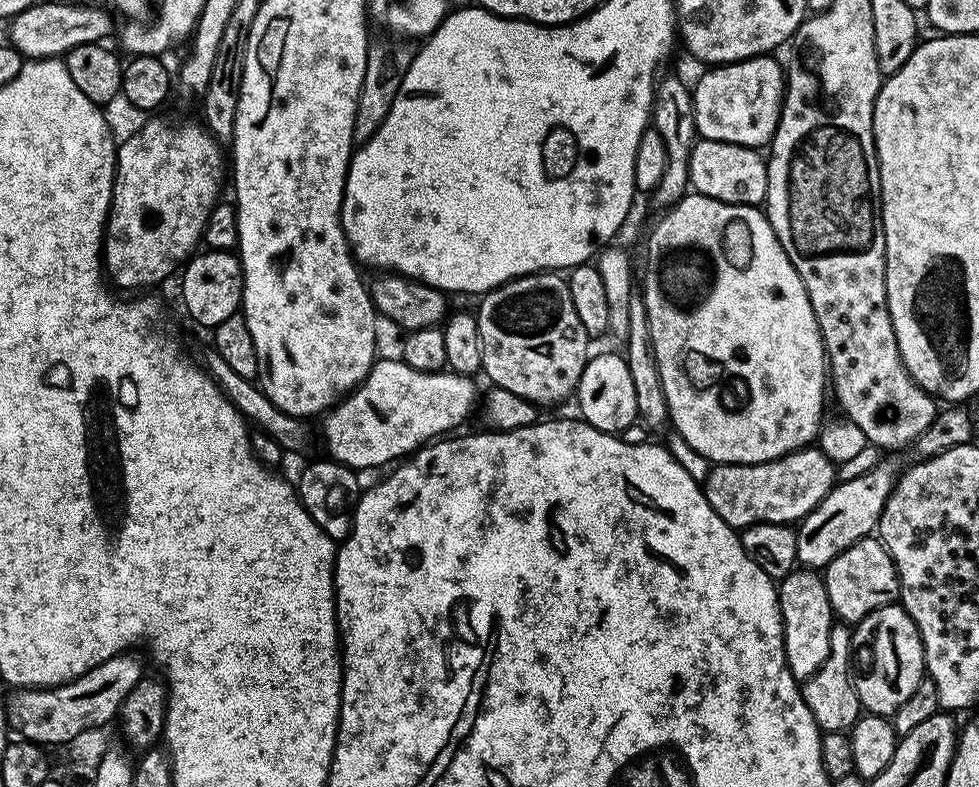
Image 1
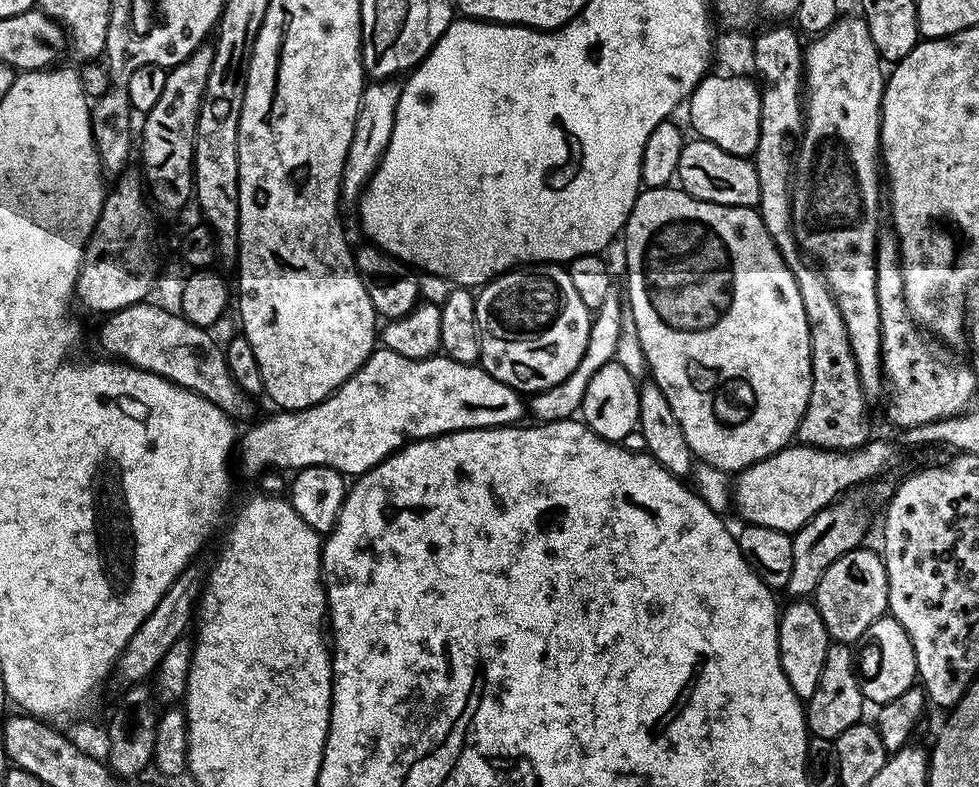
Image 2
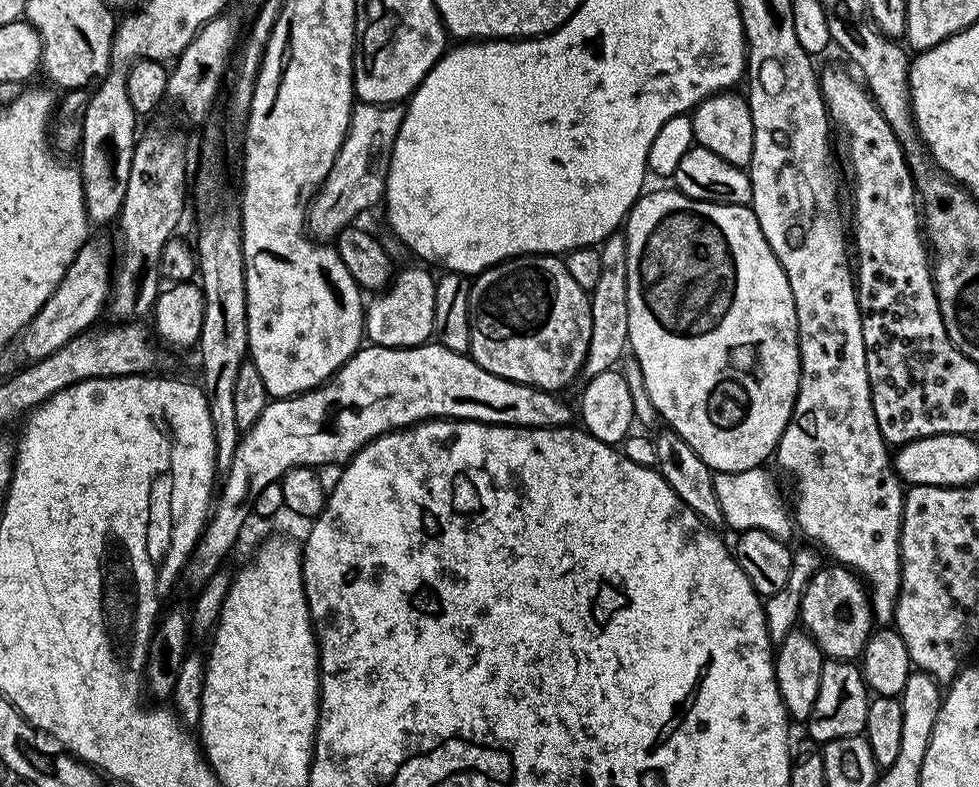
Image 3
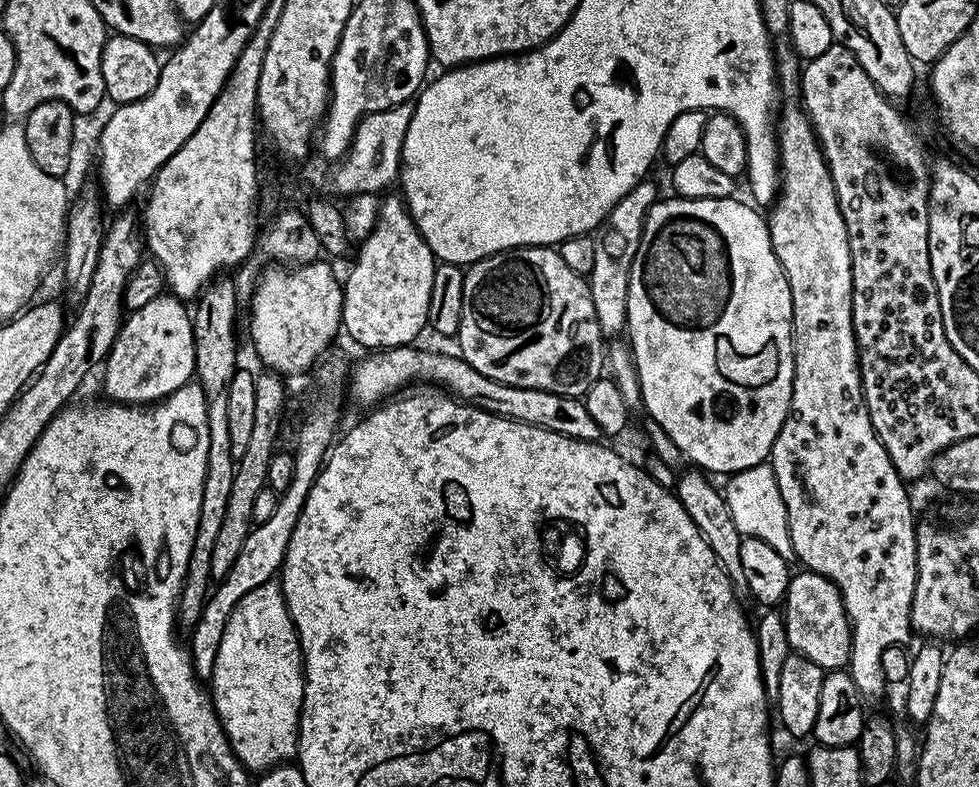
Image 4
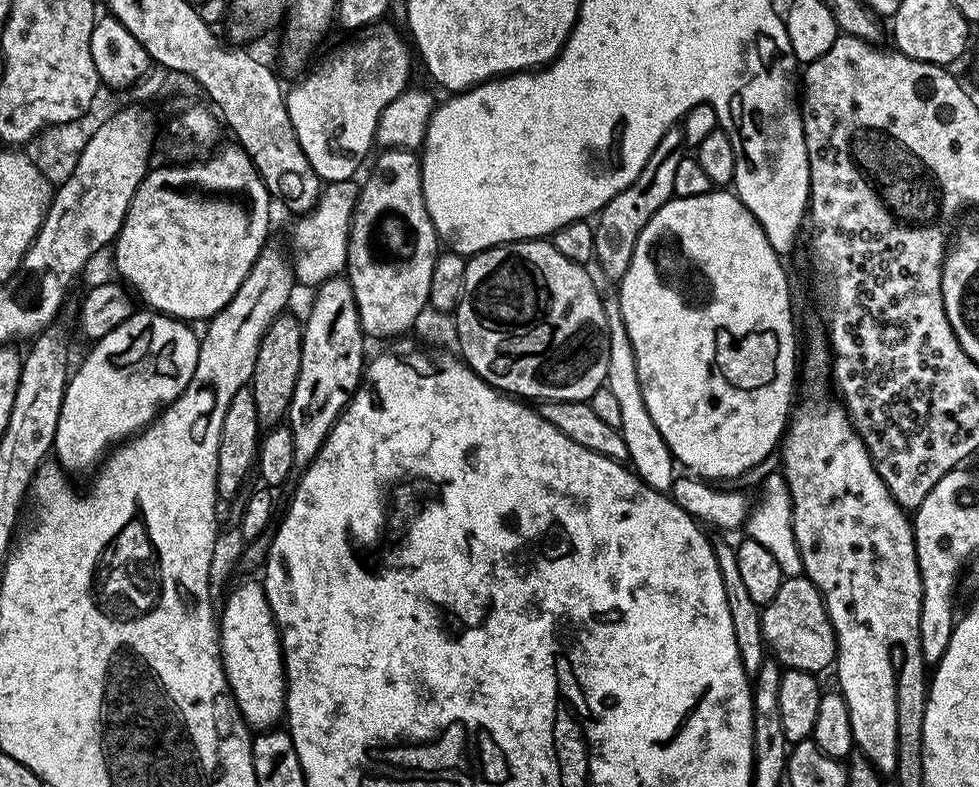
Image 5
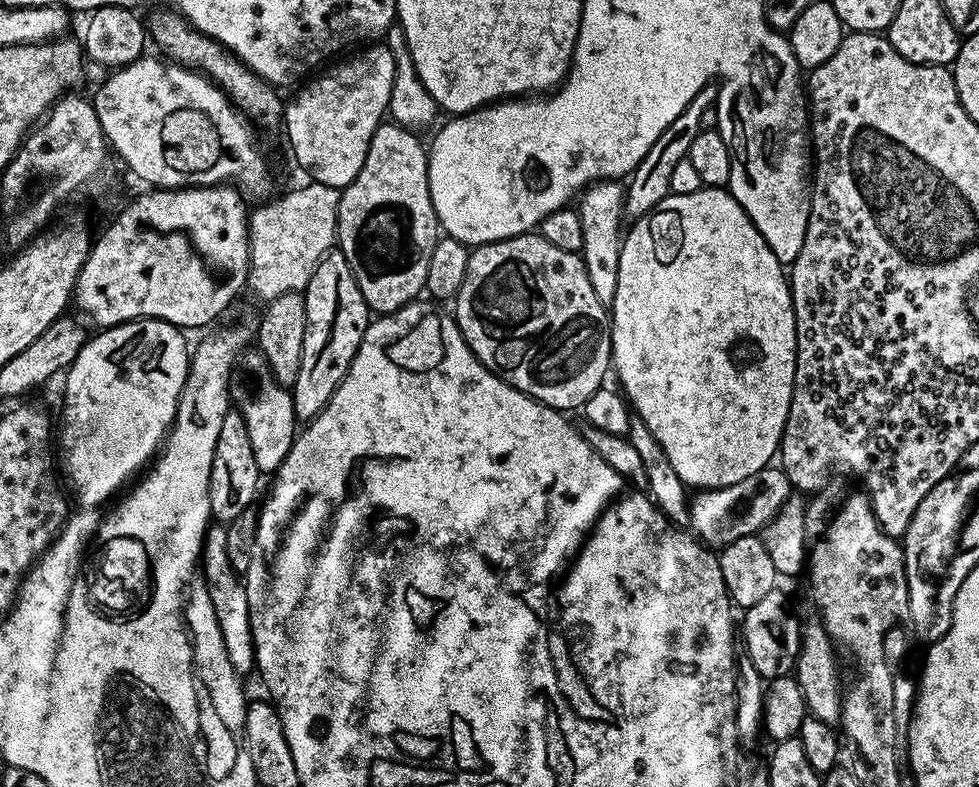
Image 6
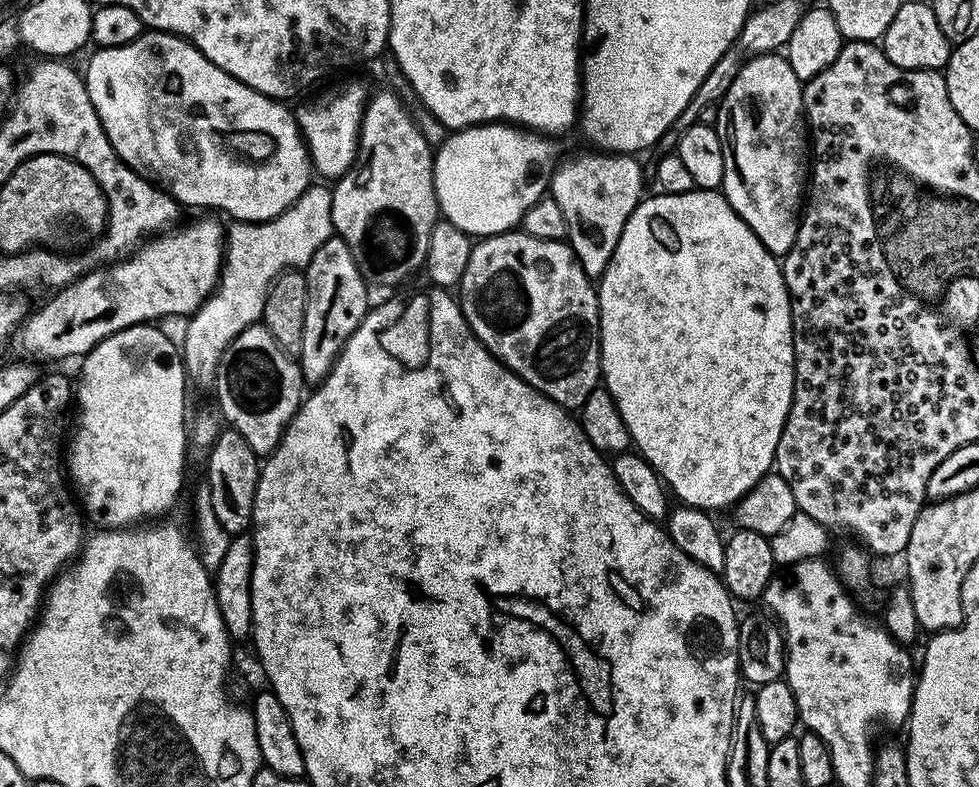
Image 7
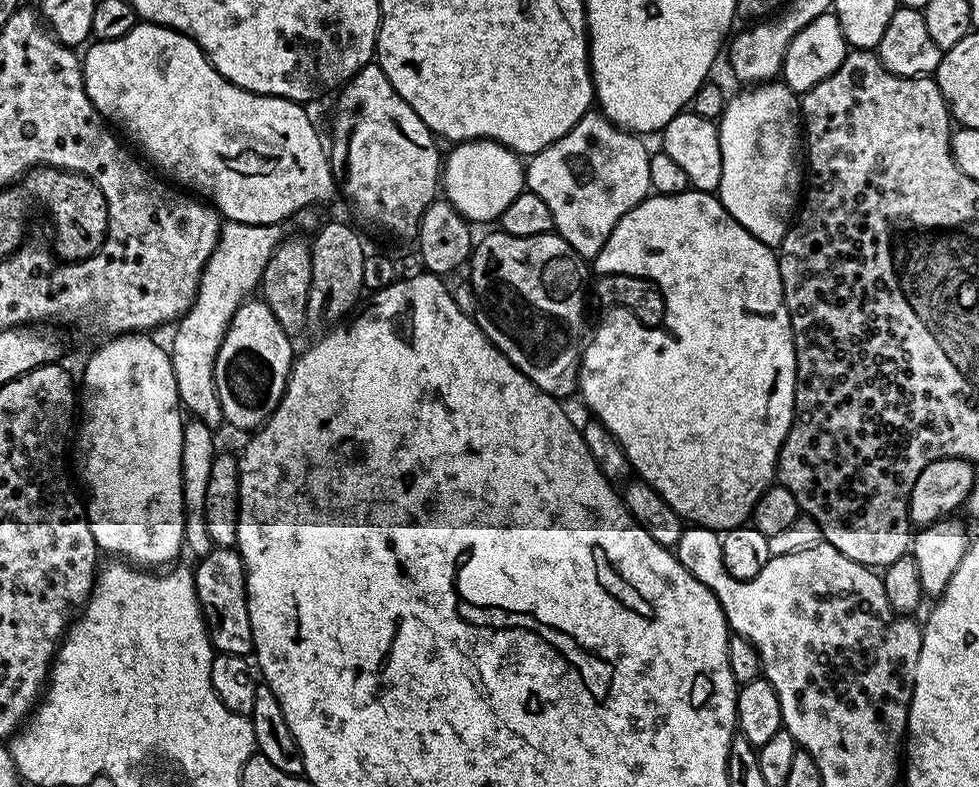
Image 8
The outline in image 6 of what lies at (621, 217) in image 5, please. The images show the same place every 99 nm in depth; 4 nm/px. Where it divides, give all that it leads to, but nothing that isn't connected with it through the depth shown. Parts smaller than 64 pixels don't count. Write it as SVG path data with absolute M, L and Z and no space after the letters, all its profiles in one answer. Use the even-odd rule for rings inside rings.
M715 83L702 86L702 90L698 90L698 94L694 94L694 98L690 98L686 110L682 110L682 114L678 118L674 118L674 122L670 122L670 126L666 126L662 130L658 142L654 142L654 146L650 146L646 158L642 158L642 162L638 162L638 166L627 181L623 208L625 217L645 216L651 208L658 206L658 202L662 202L670 195L670 177L674 166L678 166L678 162L682 162L691 153L694 138L698 138L702 131L702 114L706 114L706 110L715 105L717 95L718 88Z

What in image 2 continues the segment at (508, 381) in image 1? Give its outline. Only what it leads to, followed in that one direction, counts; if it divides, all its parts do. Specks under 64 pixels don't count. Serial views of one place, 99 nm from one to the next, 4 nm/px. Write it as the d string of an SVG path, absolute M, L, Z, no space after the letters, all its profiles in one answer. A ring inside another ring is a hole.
M556 262L517 266L492 277L475 293L480 326L479 365L521 394L558 386L582 362L593 313L578 298L567 267Z

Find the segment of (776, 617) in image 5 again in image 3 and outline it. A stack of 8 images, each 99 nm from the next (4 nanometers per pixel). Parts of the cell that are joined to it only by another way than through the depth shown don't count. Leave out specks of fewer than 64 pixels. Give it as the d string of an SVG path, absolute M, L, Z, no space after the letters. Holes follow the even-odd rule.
M820 567L805 586L800 603L799 623L803 631L812 635L827 659L856 662L863 657L868 637L874 631L870 592L863 579L852 569L831 567Z

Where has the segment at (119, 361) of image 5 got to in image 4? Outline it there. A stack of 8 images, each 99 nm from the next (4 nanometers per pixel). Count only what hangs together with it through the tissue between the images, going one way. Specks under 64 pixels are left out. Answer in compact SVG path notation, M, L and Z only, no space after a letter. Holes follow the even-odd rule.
M162 294L158 298L154 298L150 302L146 302L146 306L135 309L125 319L124 323L120 326L120 332L116 335L116 341L113 342L112 348L108 352L107 360L103 361L102 369L104 368L104 392L109 401L123 402L133 406L148 406L153 402L159 402L164 399L165 396L169 396L174 390L178 390L183 384L189 383L193 379L196 371L196 339L194 338L194 330L192 329L193 317L186 309L185 301L171 295Z

